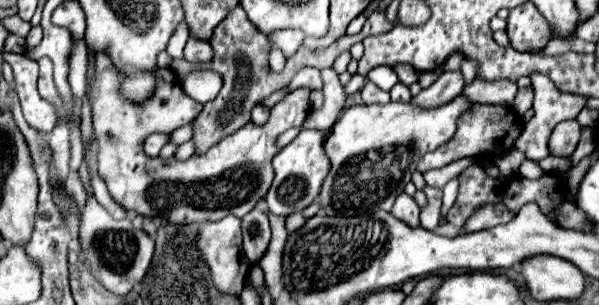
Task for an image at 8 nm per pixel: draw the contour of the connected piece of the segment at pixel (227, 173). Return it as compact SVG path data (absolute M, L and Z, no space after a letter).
M104 54L94 56L94 78L88 90L90 96L90 106L92 106L92 122L94 122L94 138L98 144L98 172L100 178L104 178L106 188L110 196L114 198L116 204L120 204L124 210L132 210L140 216L156 218L162 216L174 226L184 226L184 224L200 224L200 222L216 222L222 220L224 216L232 214L236 218L244 218L256 202L268 192L272 184L272 158L278 152L276 148L276 138L284 130L292 126L300 126L310 110L308 106L308 96L310 88L296 88L290 94L286 94L276 106L270 110L270 120L264 126L256 126L248 122L242 126L238 132L222 138L216 146L212 146L206 154L194 154L192 156L192 170L182 170L182 162L178 160L164 160L164 158L148 158L142 150L142 140L150 136L152 132L174 132L176 128L194 122L194 118L200 114L202 104L192 100L182 86L178 84L178 78L170 70L158 70L158 86L154 96L144 102L144 104L130 104L118 94L118 84L120 84L120 74L114 70L112 62Z

